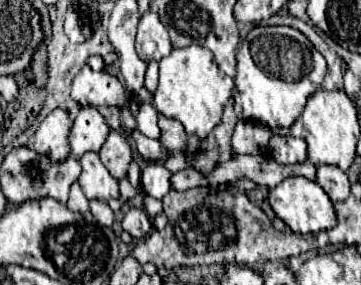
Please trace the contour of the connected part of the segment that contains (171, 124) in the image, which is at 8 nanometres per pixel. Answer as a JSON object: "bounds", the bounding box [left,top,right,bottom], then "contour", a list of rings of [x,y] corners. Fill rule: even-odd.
{"bounds":[159,116,187,154],"contour":[[[159,116],[159,128],[161,128],[161,138],[159,140],[169,150],[169,154],[185,152],[185,148],[187,148],[187,134],[185,134],[181,122],[177,122],[173,118]]]}

